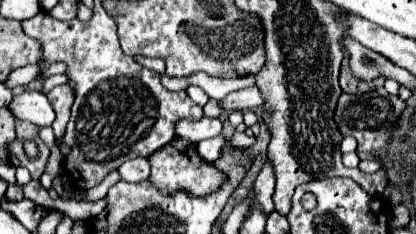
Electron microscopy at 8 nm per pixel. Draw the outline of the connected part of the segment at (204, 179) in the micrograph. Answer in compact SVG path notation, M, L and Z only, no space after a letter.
M182 138L172 140L164 148L160 148L156 154L152 154L150 164L152 164L150 180L160 190L166 190L166 192L176 192L180 188L188 188L196 196L206 196L208 192L214 192L224 180L224 176L220 176L220 172L216 172L216 168L210 162L204 162L198 156L194 144L190 144L188 140L182 140Z

